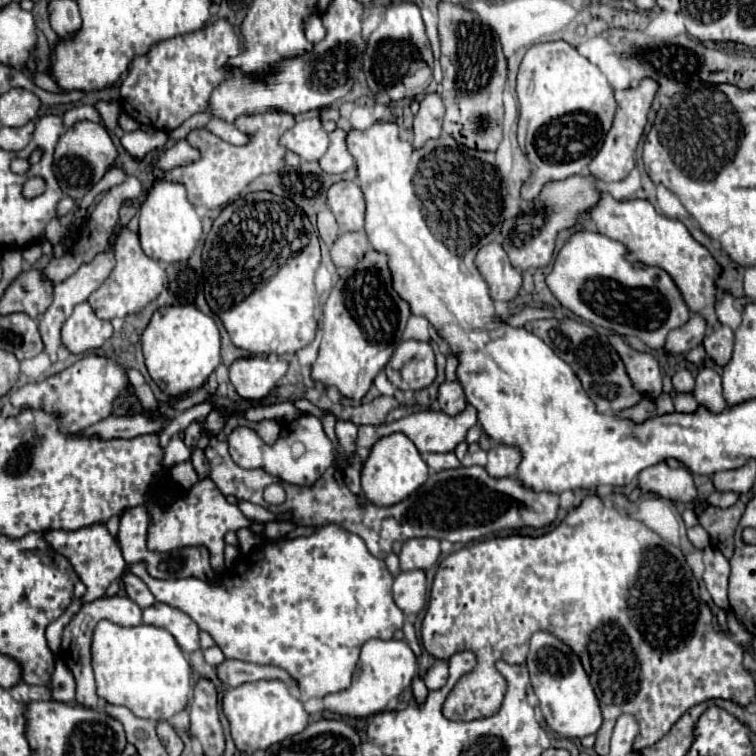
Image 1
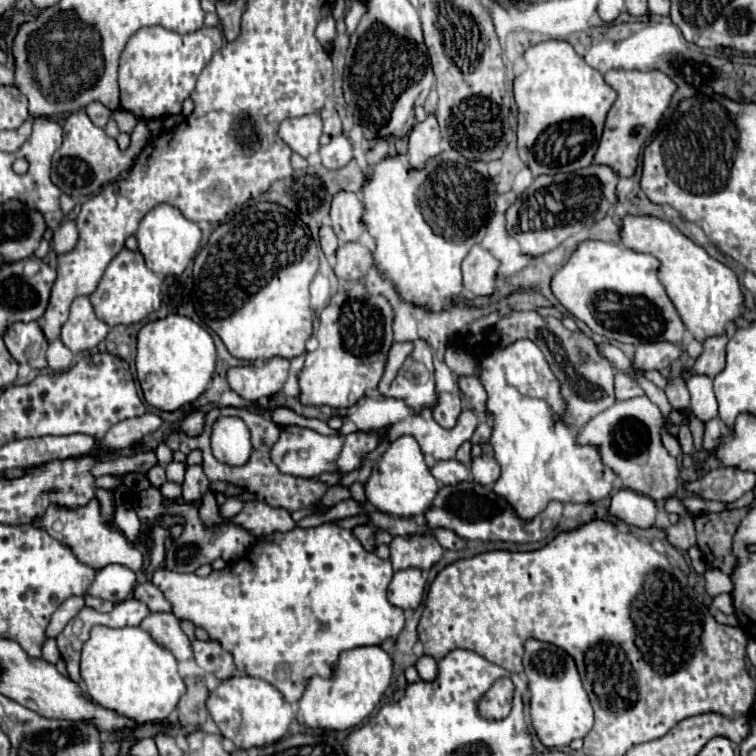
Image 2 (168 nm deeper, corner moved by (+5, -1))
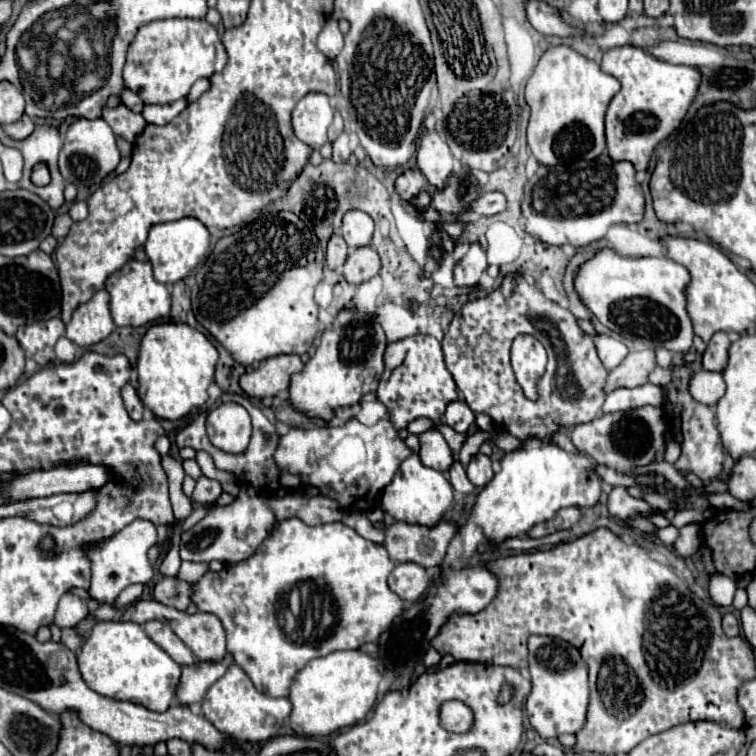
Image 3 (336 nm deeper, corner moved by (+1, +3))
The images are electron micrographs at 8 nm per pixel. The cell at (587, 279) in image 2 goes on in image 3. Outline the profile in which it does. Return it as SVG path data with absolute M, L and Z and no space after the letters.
M604 247L592 259L580 265L574 277L574 289L588 311L610 331L644 339L652 347L664 347L674 353L686 353L692 347L692 323L686 313L684 289L688 271L666 257L622 257Z

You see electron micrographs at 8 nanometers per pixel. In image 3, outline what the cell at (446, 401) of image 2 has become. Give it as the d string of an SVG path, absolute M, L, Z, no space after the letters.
M458 399L458 401L452 401L452 403L446 407L444 423L450 425L454 431L464 433L464 431L468 431L468 427L474 423L474 413L472 413L472 409L470 409L462 399Z

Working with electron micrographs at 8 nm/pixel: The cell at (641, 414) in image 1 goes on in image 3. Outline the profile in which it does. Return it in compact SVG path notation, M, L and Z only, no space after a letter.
M642 405L630 411L604 413L596 417L596 421L576 425L572 429L572 443L576 445L578 451L588 453L598 465L604 465L618 473L628 475L636 467L644 467L664 459L664 451L666 451L664 429L666 429L664 411L660 407Z

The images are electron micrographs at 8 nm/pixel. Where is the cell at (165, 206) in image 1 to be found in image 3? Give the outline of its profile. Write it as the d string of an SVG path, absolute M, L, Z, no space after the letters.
M194 217L152 225L148 233L148 241L144 245L146 255L154 269L154 277L160 283L176 283L184 279L204 259L204 255L208 253L208 247L210 247L210 233L204 227L204 223L196 221Z

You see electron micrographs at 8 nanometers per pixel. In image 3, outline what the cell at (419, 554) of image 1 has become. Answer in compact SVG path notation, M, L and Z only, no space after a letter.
M394 521L384 533L384 547L394 563L412 561L428 569L442 565L446 549L454 537L454 527L444 521L432 527Z

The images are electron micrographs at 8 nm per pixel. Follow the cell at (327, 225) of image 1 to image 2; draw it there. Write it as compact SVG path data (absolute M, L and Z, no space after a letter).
M322 227L320 229L320 245L322 245L322 251L324 255L334 255L336 249L338 249L338 239L334 235L334 231L330 227Z

